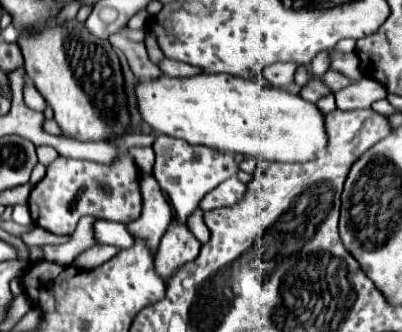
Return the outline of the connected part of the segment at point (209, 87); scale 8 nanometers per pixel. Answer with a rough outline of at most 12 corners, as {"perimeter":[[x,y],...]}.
{"perimeter":[[206,72],[138,80],[152,130],[306,162],[324,114],[284,88]]}

